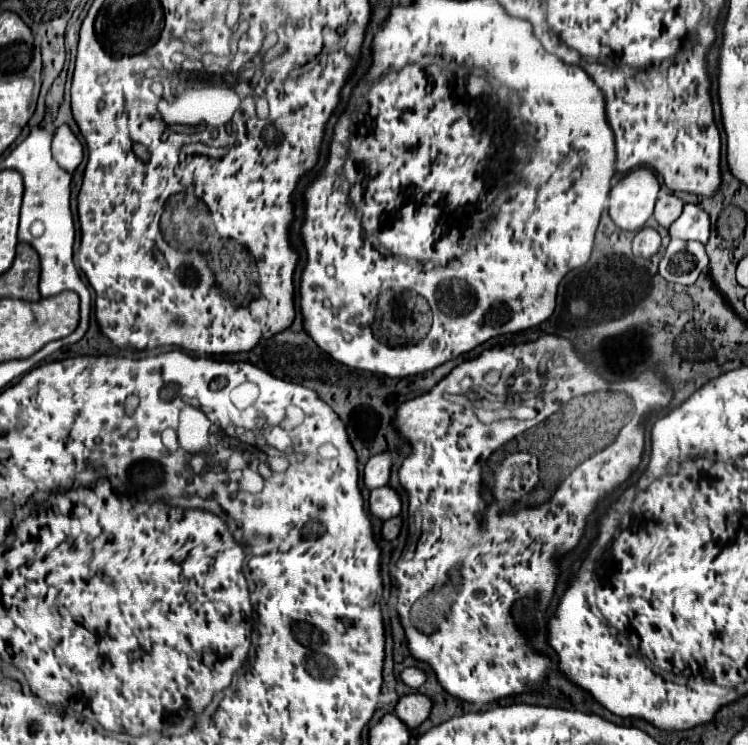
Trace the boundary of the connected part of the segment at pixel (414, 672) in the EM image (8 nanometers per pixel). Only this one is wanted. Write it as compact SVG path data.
M409 667L409 669L405 669L405 671L401 673L401 679L403 679L403 683L409 685L411 689L419 689L419 687L427 681L427 675L425 675L425 671L419 669L419 667Z

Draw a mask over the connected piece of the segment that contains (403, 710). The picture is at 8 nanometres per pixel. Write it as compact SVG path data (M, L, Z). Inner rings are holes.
M411 693L411 695L401 697L401 701L395 707L395 713L401 721L407 723L407 727L415 729L429 717L431 707L433 707L433 701L427 695Z

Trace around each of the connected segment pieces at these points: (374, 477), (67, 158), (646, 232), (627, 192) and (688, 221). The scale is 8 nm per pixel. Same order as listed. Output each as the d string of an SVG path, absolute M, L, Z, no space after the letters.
M389 451L389 453L377 453L375 457L371 457L367 461L365 471L363 471L363 479L369 489L377 489L377 487L387 485L393 459L395 459L395 451Z
M61 125L57 129L53 137L53 157L69 173L73 173L83 161L83 145L77 135L69 129L69 125Z
M643 227L641 231L637 231L635 239L633 239L633 253L635 257L653 257L661 247L661 237L655 229L651 227Z
M651 169L629 171L609 195L609 215L617 227L637 231L653 215L659 193L657 175Z
M685 205L679 219L671 223L669 235L673 239L687 239L687 241L707 243L709 215L697 205Z

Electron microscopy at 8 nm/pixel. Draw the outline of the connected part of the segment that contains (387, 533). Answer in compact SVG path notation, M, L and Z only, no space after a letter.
M393 517L393 519L387 519L385 523L383 523L383 529L381 529L381 535L385 537L385 539L395 539L399 533L401 533L401 525L403 525L403 519L401 517Z

